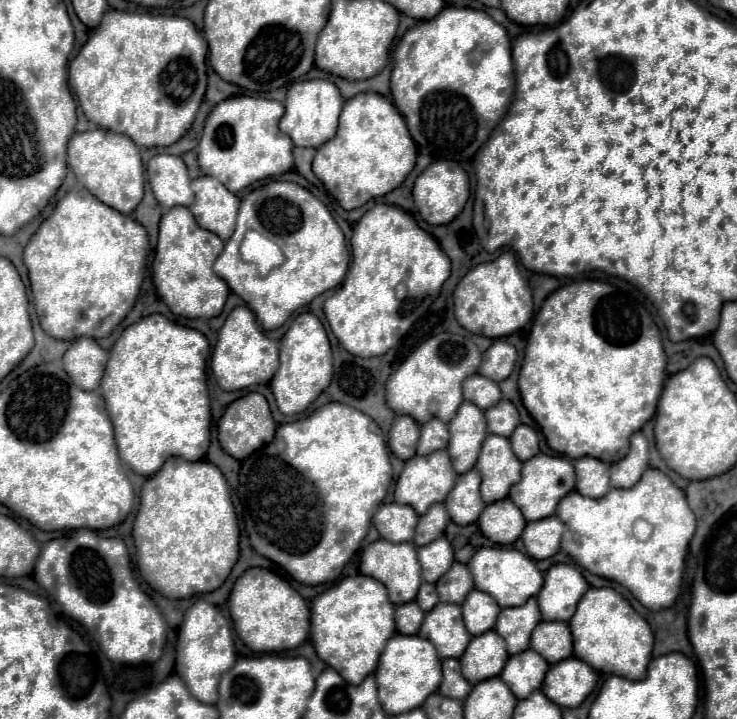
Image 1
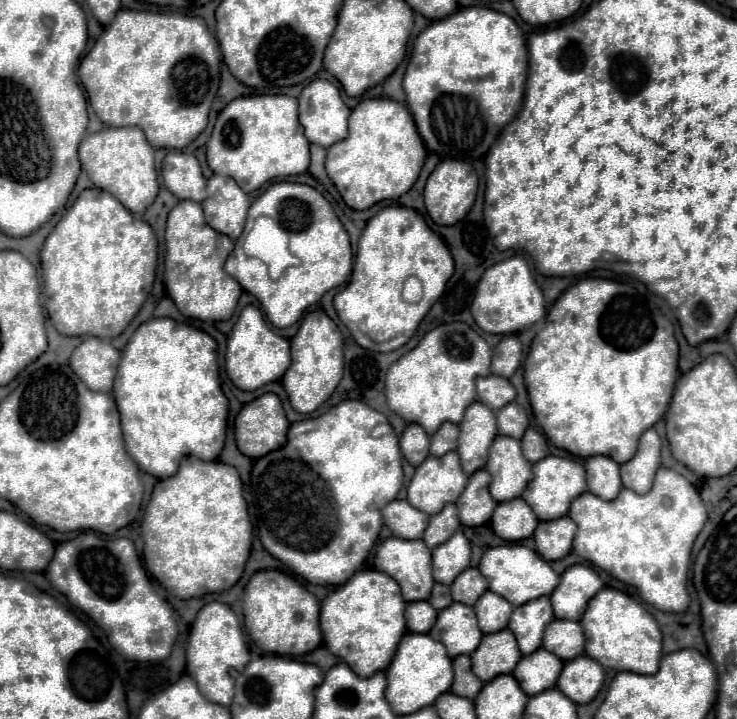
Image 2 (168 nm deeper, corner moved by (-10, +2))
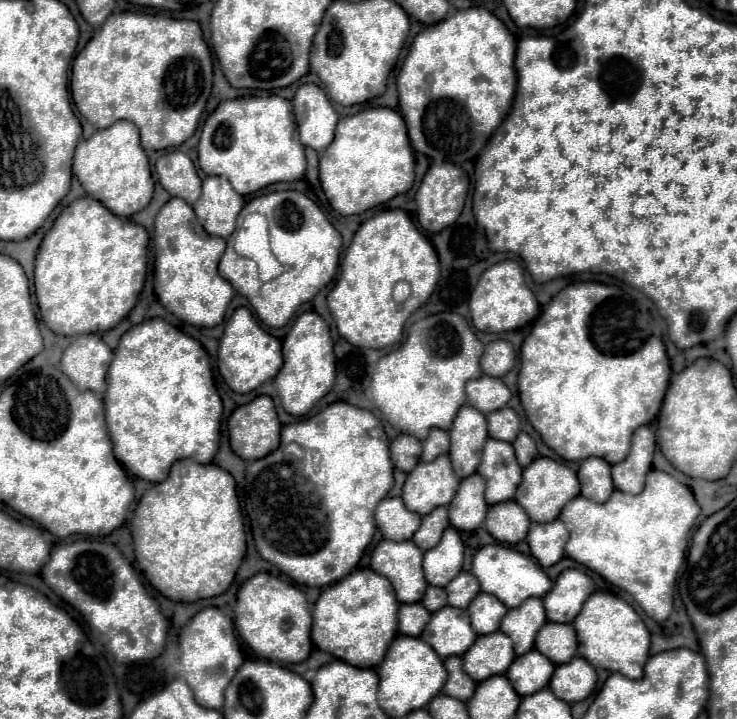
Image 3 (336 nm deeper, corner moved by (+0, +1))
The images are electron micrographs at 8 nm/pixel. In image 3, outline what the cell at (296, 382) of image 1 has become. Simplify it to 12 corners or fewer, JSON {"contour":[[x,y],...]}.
{"contour":[[316,312],[296,318],[274,378],[304,416],[336,380],[334,342]]}

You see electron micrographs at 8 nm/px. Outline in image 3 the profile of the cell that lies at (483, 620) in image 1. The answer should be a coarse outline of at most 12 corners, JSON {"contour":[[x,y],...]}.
{"contour":[[480,592],[468,614],[478,634],[492,634],[508,608]]}

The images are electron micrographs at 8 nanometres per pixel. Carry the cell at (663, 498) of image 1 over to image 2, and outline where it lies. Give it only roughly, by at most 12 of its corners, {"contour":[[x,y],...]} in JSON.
{"contour":[[674,469],[582,493],[572,551],[660,611],[688,609],[708,513]]}

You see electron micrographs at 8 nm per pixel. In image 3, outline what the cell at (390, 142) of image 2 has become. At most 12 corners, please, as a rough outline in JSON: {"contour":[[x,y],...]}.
{"contour":[[402,116],[342,118],[320,154],[330,206],[362,214],[408,192]]}

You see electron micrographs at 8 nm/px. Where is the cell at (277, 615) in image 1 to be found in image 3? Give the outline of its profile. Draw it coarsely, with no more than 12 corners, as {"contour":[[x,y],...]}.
{"contour":[[268,572],[236,596],[236,630],[257,657],[312,652],[304,592]]}

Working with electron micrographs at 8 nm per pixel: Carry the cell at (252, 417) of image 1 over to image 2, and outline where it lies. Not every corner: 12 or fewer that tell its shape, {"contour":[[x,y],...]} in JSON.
{"contour":[[278,395],[246,403],[234,421],[246,457],[286,443],[288,419]]}

